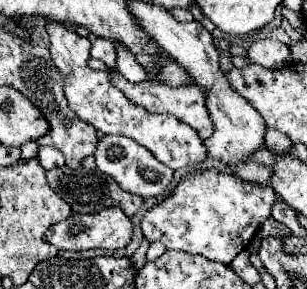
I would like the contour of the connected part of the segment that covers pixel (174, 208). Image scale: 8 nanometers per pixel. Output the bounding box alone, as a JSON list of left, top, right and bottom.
[142,170,274,264]

